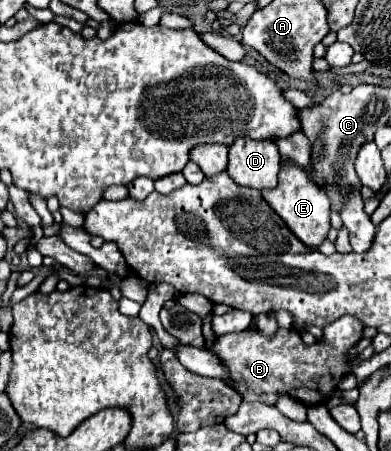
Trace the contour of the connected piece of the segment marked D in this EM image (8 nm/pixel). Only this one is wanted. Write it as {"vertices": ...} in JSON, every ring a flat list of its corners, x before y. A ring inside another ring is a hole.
{"vertices":[[238,136,228,152,228,176,240,184,256,190,274,188,280,170,280,152,272,140,252,140]]}

